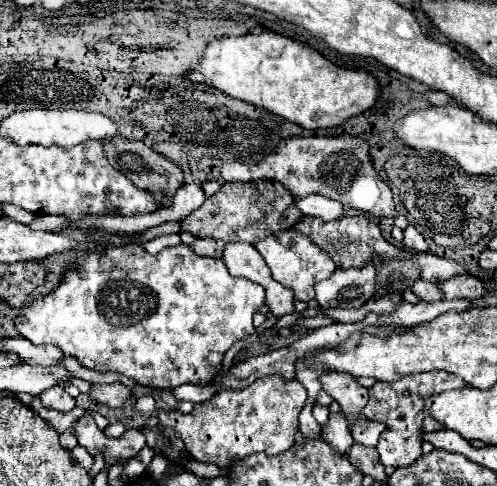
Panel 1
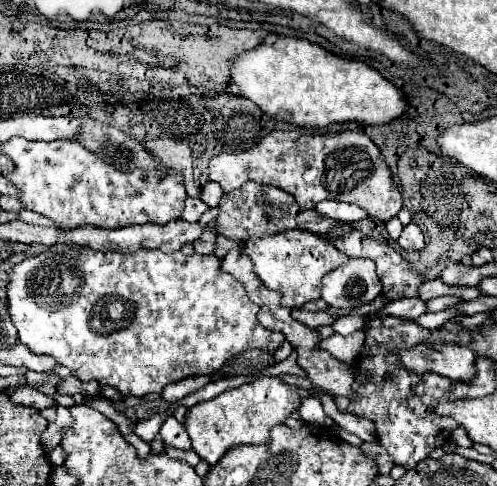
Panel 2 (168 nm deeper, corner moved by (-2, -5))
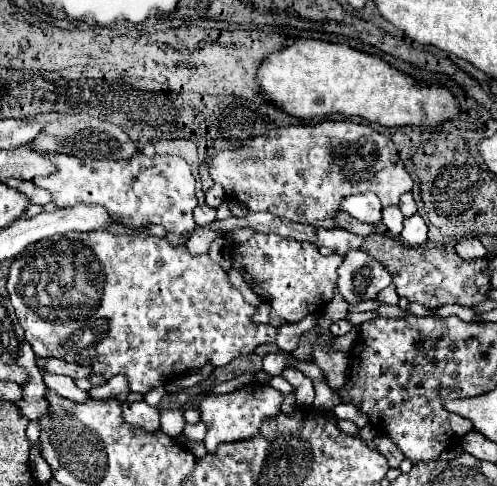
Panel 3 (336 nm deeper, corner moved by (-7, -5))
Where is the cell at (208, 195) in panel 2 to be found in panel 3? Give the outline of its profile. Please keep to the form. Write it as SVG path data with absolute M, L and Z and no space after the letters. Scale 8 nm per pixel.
M219 184L211 186L211 188L205 192L205 202L207 202L211 208L217 208L223 200L225 200L225 192L221 190Z

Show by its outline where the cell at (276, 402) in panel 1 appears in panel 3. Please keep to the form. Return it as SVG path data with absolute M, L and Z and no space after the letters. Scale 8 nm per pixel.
M253 384L247 388L235 390L231 394L205 396L199 404L199 410L201 410L201 420L207 424L207 436L205 436L207 452L215 452L217 446L223 442L235 442L235 440L257 436L263 418L279 414L281 400L283 400L283 394L267 384Z

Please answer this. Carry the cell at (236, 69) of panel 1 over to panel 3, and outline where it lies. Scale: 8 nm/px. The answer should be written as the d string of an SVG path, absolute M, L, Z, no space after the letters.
M297 40L281 52L269 54L259 66L261 92L283 112L297 118L313 116L359 116L381 126L435 128L455 116L461 108L457 98L441 84L419 84L405 72L389 66L379 56L359 52L349 44L321 40Z

